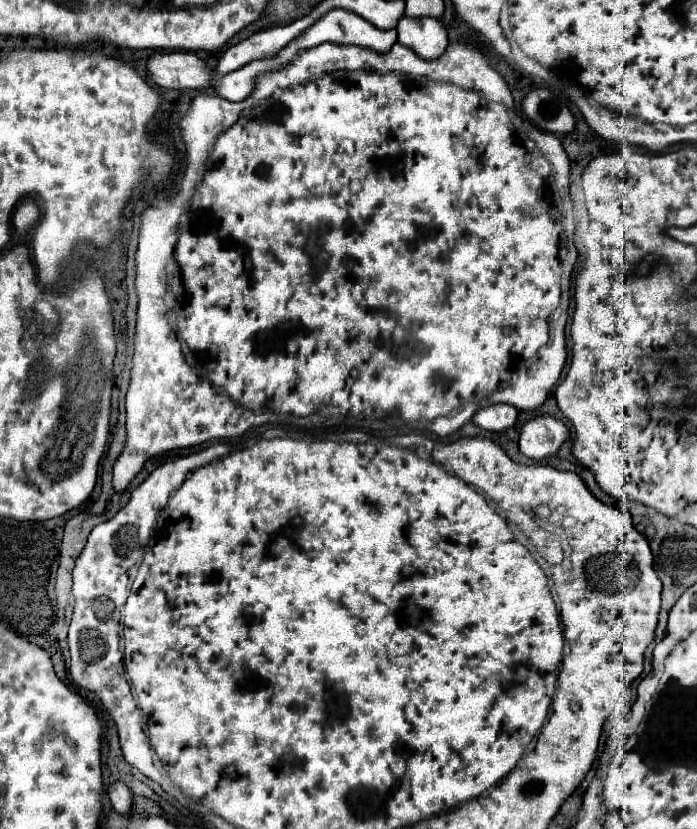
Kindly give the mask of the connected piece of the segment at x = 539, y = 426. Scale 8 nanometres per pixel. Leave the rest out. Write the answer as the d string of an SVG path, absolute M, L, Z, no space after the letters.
M549 415L529 419L519 437L519 449L525 457L543 459L555 455L561 445L569 439L569 429L563 421L553 419Z

